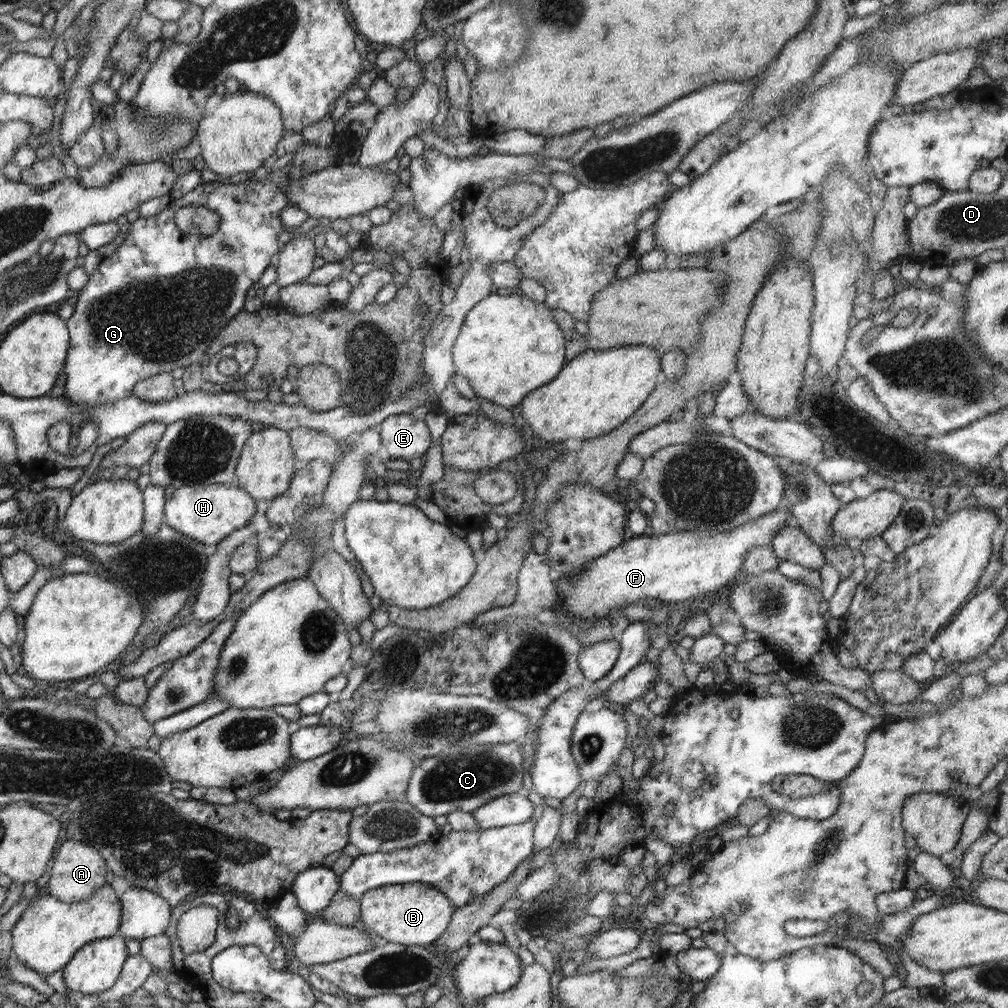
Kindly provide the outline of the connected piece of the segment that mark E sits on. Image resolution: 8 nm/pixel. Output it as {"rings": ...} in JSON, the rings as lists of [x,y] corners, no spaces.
{"rings":[[[411,414],[386,417],[378,429],[386,458],[406,461],[417,457],[425,458],[427,450],[433,444],[426,423]]]}

